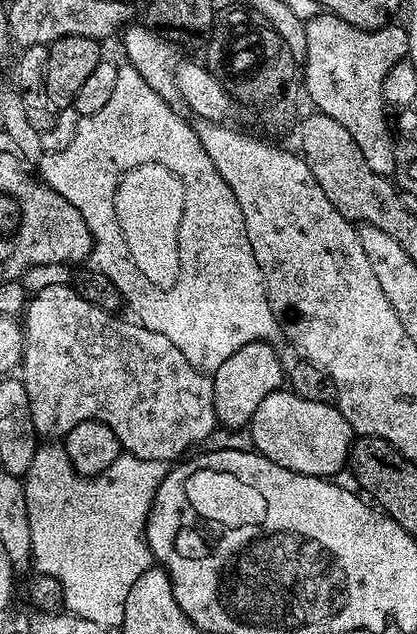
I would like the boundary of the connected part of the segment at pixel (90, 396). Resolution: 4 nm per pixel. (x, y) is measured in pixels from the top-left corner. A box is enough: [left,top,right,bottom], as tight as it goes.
[21,283,217,464]

